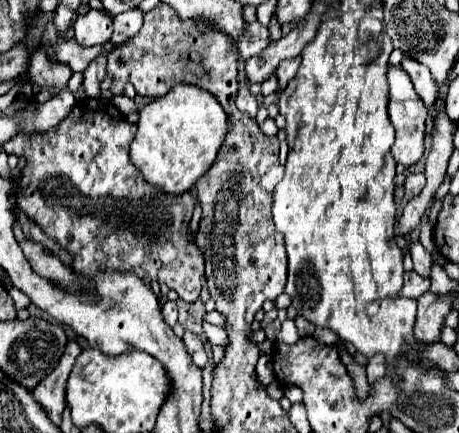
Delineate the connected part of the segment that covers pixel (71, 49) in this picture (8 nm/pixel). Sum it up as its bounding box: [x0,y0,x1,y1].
[45,38,115,72]

